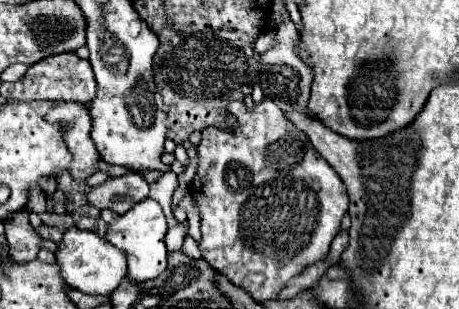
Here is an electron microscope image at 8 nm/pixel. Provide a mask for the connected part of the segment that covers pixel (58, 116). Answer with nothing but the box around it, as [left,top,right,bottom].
[46,102,100,184]

